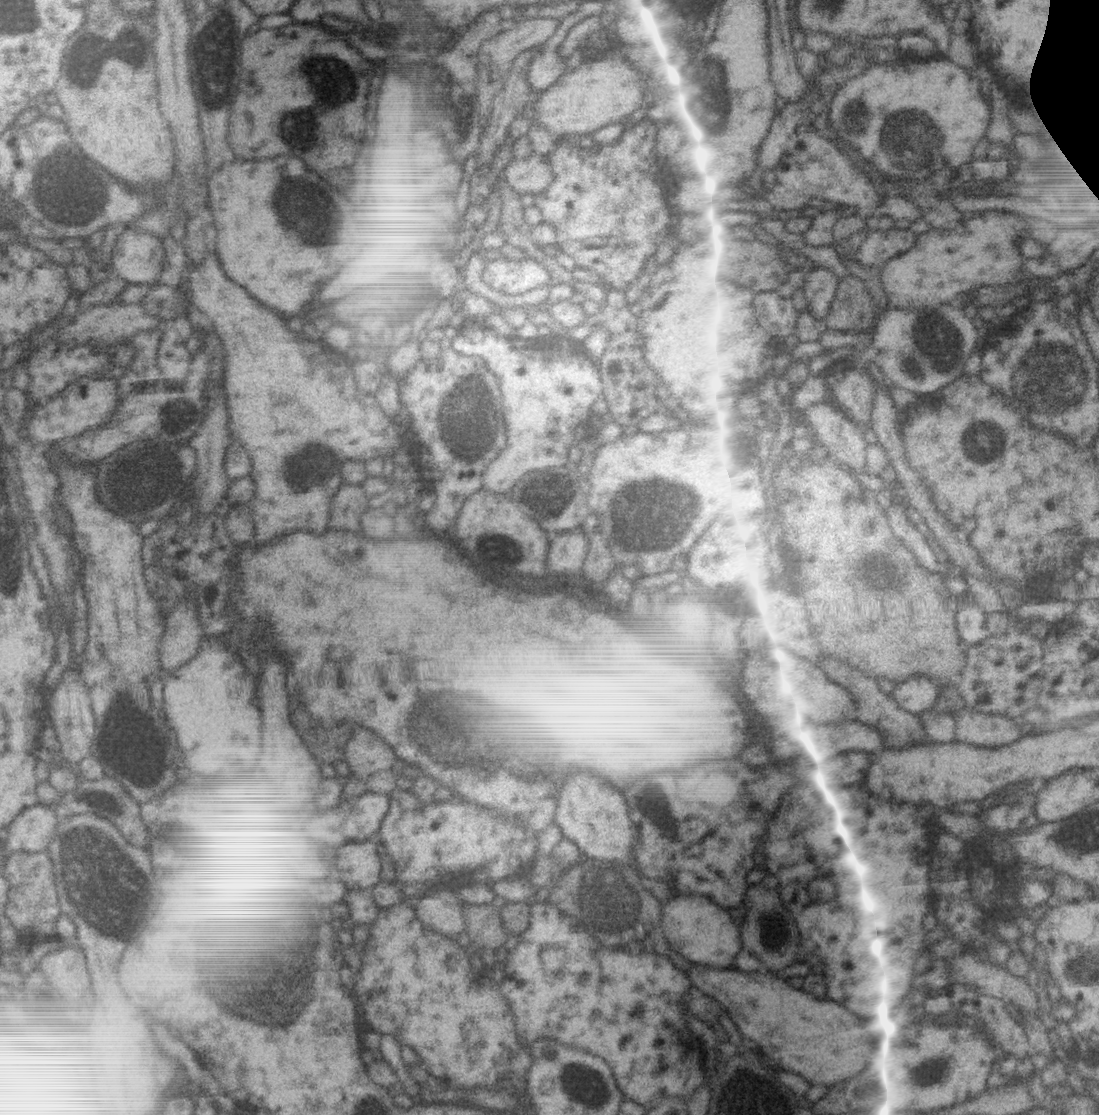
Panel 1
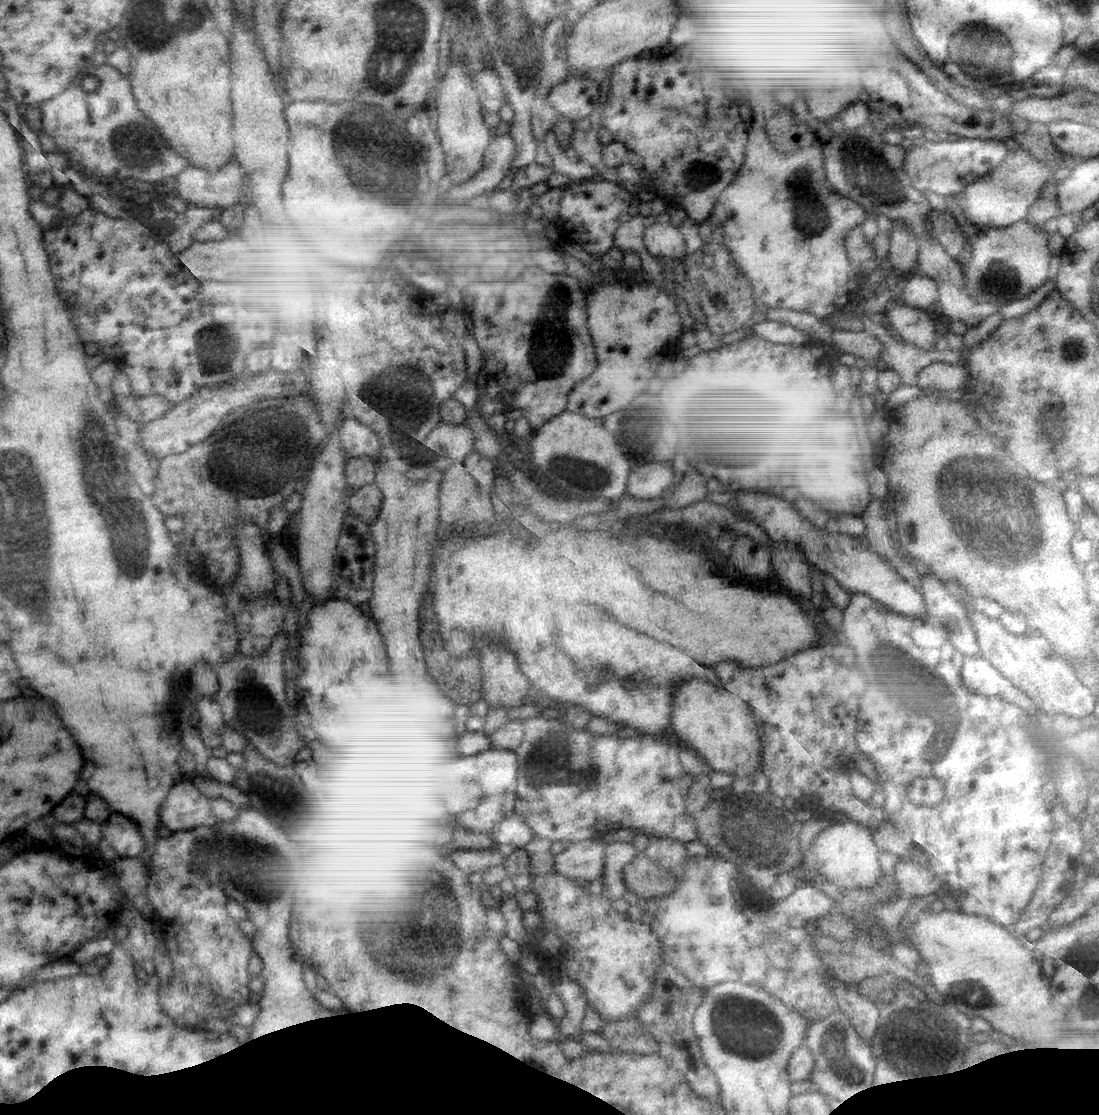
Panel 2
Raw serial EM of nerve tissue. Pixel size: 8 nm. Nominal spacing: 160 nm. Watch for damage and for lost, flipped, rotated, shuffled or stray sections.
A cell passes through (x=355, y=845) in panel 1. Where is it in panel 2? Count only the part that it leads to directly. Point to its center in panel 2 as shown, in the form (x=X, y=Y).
(x=511, y=834)

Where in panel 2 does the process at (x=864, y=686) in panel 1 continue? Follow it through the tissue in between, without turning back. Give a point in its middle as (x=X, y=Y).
(x=1029, y=663)

